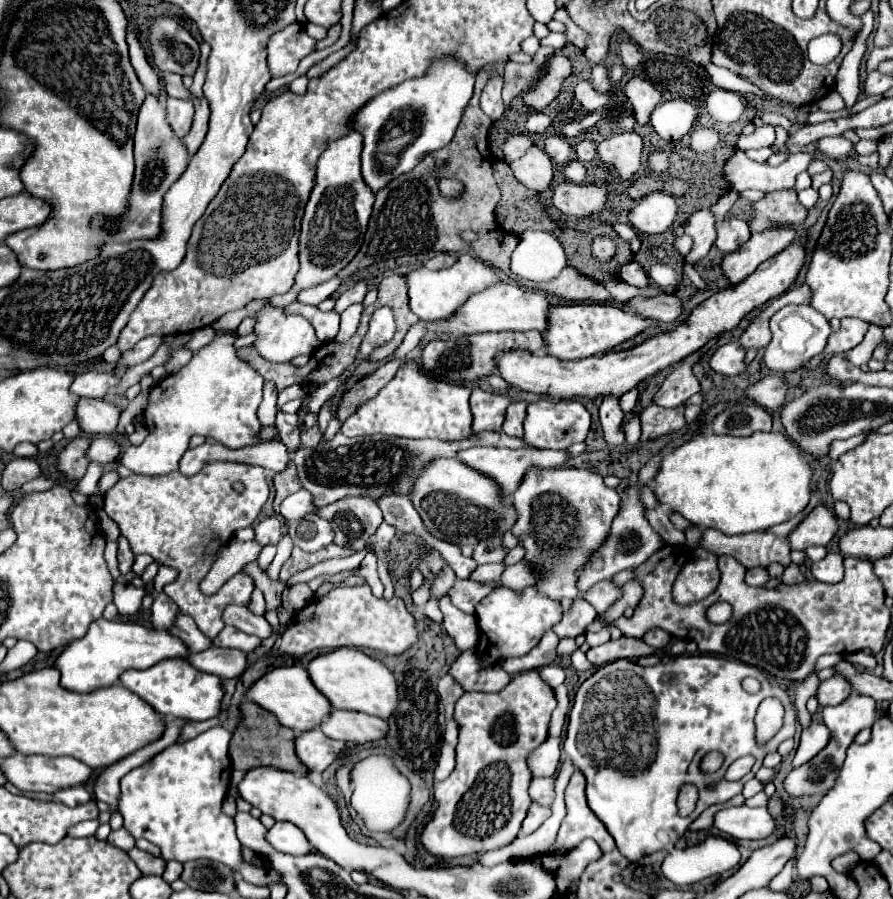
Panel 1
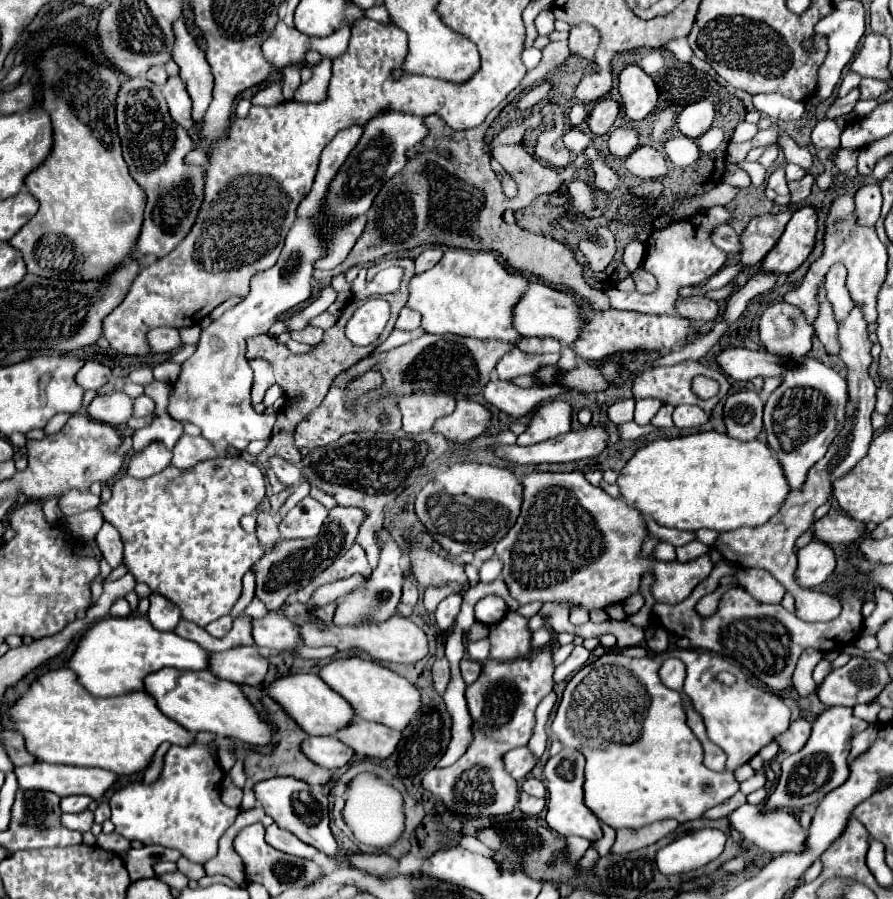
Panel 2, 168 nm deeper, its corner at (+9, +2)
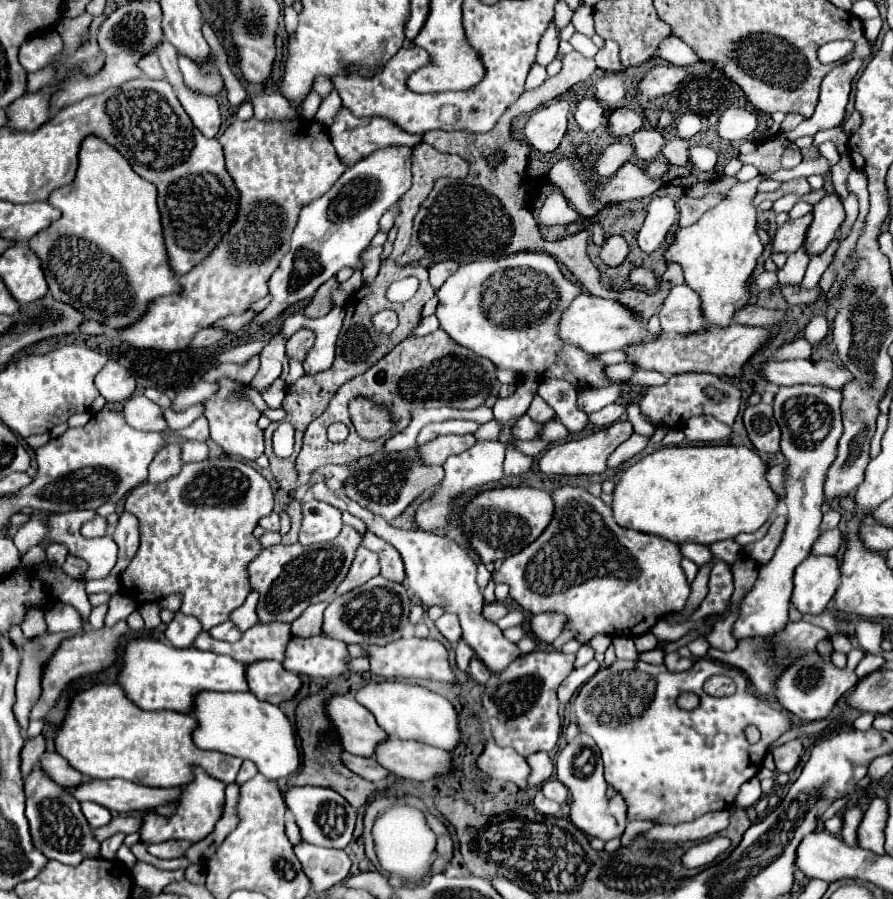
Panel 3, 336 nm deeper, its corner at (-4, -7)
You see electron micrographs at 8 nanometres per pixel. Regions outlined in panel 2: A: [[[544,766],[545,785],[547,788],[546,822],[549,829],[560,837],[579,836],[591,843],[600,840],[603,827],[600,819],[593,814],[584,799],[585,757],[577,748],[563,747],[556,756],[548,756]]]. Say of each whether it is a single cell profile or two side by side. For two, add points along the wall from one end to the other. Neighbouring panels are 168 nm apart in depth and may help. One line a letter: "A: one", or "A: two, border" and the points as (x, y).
A: one

